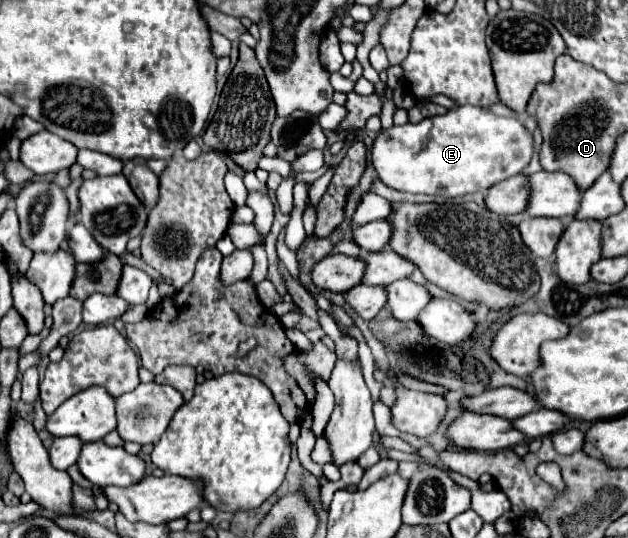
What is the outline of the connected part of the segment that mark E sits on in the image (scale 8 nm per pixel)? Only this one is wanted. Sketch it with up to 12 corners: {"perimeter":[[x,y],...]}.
{"perimeter":[[459,105],[383,129],[379,179],[461,197],[523,173],[533,135]]}

